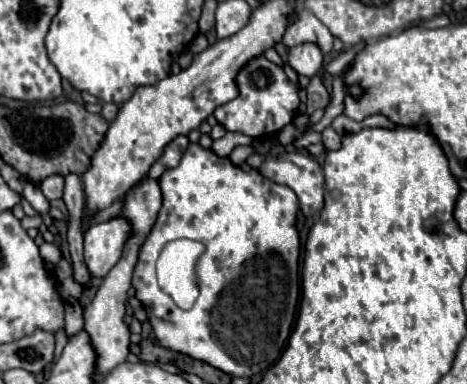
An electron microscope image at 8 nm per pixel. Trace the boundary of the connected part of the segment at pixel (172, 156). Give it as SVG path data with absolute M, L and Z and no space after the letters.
M185 135L175 137L175 139L165 147L163 155L151 165L147 177L158 180L159 175L163 175L163 171L167 171L167 169L171 169L171 167L177 167L177 163L179 163L183 151L187 149L187 145L189 145L189 139L187 139Z

